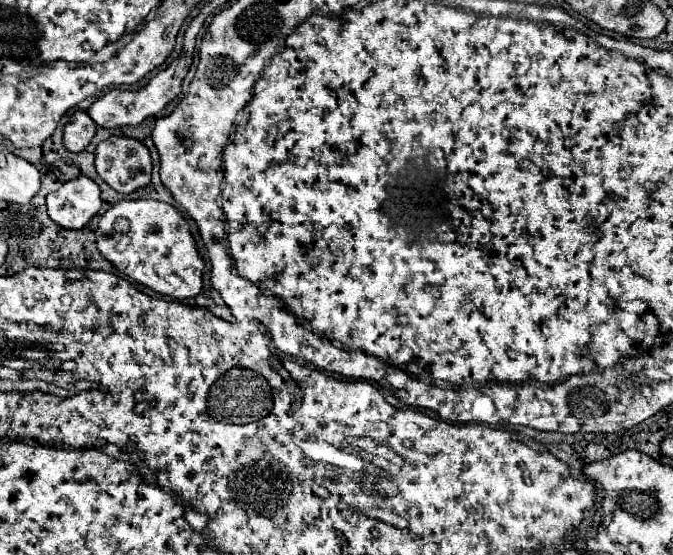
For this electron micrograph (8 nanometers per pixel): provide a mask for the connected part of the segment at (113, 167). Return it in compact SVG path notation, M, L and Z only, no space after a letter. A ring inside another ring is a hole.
M108 137L96 147L96 171L114 191L130 195L150 183L150 151L132 137Z

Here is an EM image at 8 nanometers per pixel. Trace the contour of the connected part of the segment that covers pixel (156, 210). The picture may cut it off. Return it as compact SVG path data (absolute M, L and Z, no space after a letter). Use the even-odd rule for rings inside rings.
M138 199L112 205L96 229L98 251L124 275L162 295L176 299L196 297L202 289L204 261L196 249L186 219L168 203Z

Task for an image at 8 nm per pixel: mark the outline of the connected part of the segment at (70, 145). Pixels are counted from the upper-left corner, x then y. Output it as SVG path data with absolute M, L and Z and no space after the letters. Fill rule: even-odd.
M76 111L64 127L64 145L66 149L80 153L96 135L96 123L84 111Z

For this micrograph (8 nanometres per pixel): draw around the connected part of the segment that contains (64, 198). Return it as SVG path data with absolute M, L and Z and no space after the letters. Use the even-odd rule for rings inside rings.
M80 175L46 197L48 215L64 229L82 229L100 211L100 187Z

